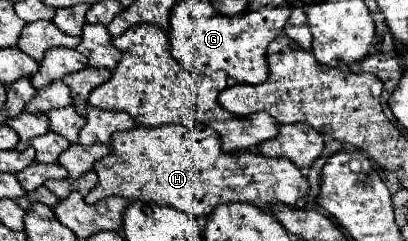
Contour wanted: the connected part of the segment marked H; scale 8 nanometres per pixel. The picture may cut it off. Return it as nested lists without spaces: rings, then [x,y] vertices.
[[[137,125],[129,131],[113,133],[111,153],[93,165],[99,181],[87,193],[85,201],[93,205],[105,197],[121,195],[129,201],[171,205],[191,217],[209,217],[209,213],[221,203],[245,201],[267,209],[273,203],[295,205],[299,197],[307,195],[307,179],[289,159],[271,159],[261,153],[241,151],[239,155],[237,153],[236,163],[230,158],[225,158],[222,163],[222,155],[230,153],[222,153],[217,135],[205,137],[205,133],[211,133],[211,127],[189,131],[183,125]]]

